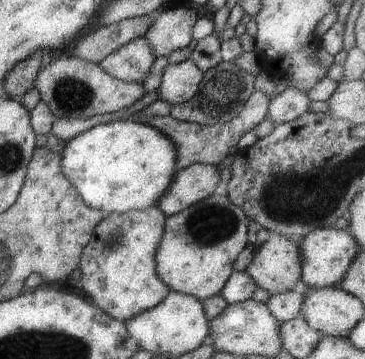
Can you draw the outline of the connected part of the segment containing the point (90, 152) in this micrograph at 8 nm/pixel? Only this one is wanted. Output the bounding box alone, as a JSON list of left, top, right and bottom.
[61,121,178,215]

